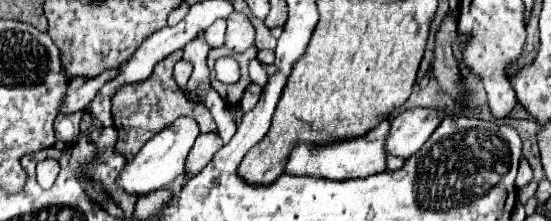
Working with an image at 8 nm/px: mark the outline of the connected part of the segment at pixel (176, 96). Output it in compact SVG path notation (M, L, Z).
M182 50L172 52L166 60L162 60L162 62L156 64L154 74L150 76L150 80L144 80L140 84L126 84L112 98L114 128L118 130L116 150L122 152L126 158L132 158L146 144L146 140L150 140L154 134L158 134L160 130L164 130L166 126L170 126L180 116L192 116L198 122L200 132L204 132L204 134L206 132L218 132L218 128L216 128L216 124L214 124L208 108L190 102L184 96L184 92L180 90L180 86L176 84L174 76L172 76L172 70L174 70L174 64L180 58L182 58Z

